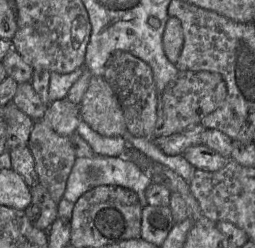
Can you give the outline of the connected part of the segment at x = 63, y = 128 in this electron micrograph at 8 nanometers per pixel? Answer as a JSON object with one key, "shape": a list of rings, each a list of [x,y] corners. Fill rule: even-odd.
{"shape":[[[66,97],[50,102],[41,120],[46,121],[56,133],[62,136],[70,136],[75,133],[82,121],[79,105],[69,101]]]}

